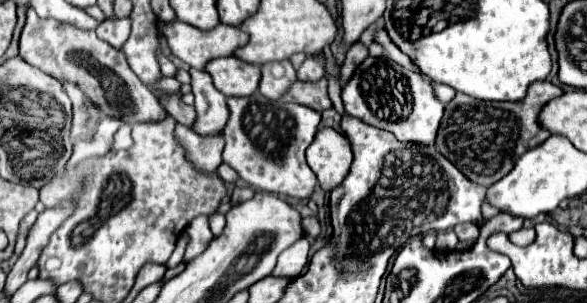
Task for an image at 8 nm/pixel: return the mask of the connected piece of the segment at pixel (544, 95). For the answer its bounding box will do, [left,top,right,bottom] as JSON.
[436,81,564,187]

